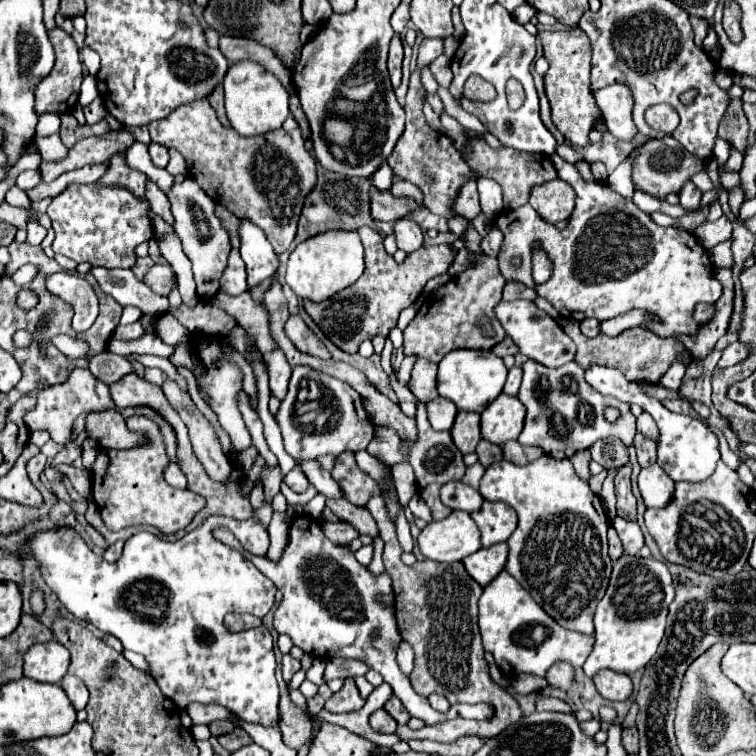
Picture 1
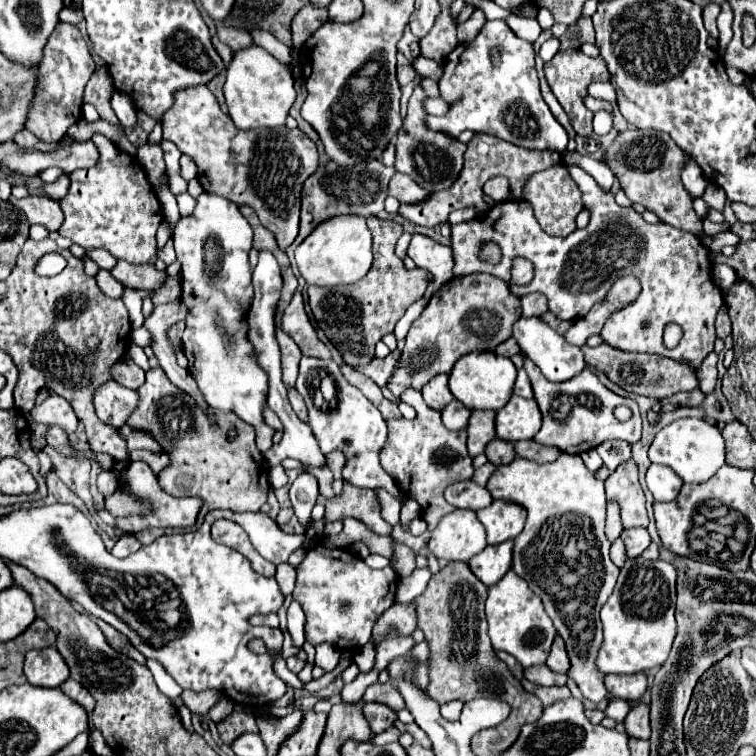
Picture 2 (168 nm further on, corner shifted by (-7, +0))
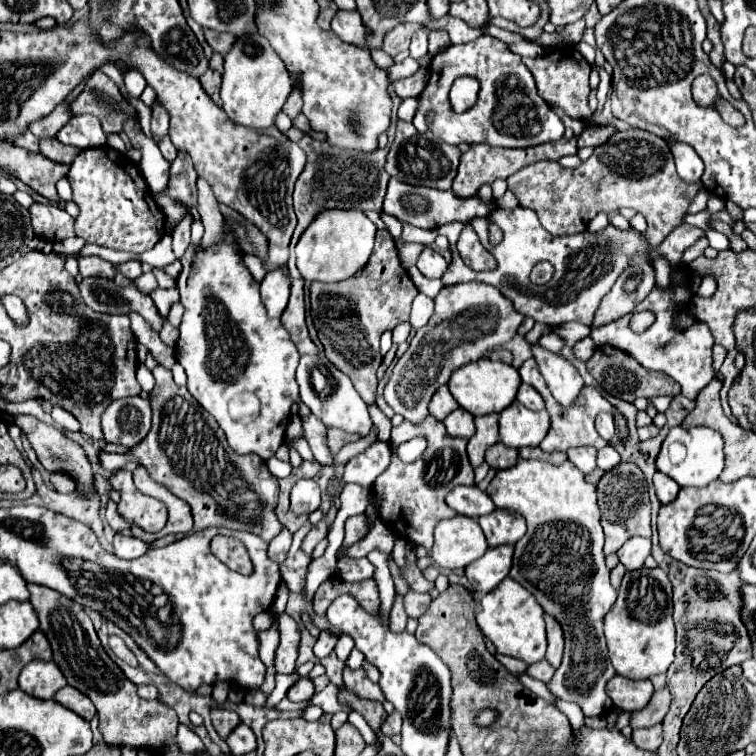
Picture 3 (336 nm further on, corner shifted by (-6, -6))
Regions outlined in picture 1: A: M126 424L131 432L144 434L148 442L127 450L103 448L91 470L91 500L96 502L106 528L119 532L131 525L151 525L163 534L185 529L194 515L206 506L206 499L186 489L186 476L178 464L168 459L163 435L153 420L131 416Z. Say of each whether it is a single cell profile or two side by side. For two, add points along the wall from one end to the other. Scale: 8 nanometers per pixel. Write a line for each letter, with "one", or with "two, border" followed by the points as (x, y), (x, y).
A: two, border (171, 462), (163, 469), (163, 478), (173, 487), (185, 489)

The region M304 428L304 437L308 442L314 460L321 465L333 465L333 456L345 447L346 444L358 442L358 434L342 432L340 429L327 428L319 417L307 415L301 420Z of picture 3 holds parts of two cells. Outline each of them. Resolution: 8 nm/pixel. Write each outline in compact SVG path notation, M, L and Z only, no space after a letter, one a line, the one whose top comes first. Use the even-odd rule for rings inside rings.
M313 414L307 415L301 420L304 428L304 437L308 442L314 460L321 465L333 465L333 456L327 444L327 427Z
M327 428L327 444L332 456L338 454L346 444L353 444L353 442L358 442L360 439L361 436L358 436L358 434L342 432L342 430L335 428Z

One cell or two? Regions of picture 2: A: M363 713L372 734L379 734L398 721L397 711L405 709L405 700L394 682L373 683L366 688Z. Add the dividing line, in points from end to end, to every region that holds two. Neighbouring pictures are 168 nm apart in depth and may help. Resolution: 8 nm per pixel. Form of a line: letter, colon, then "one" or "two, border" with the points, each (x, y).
A: two, border (364, 702), (386, 704), (396, 712)

